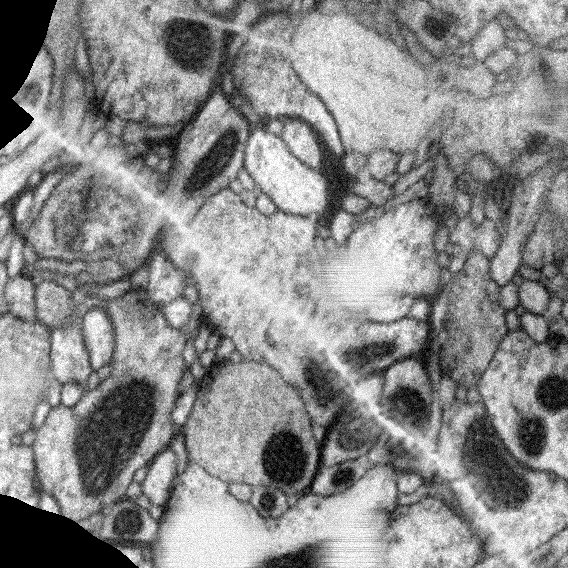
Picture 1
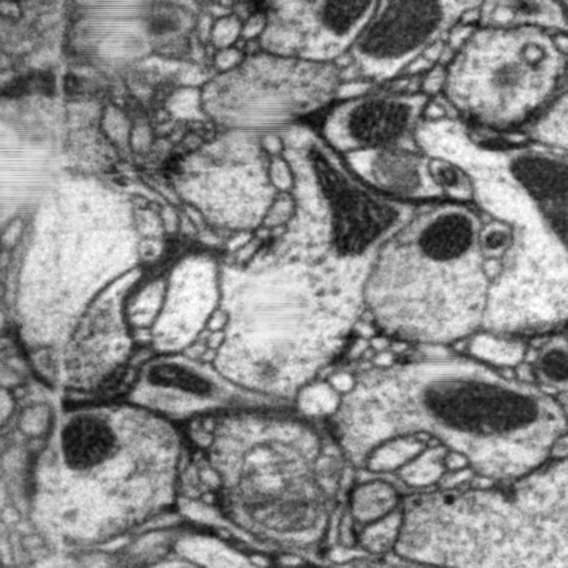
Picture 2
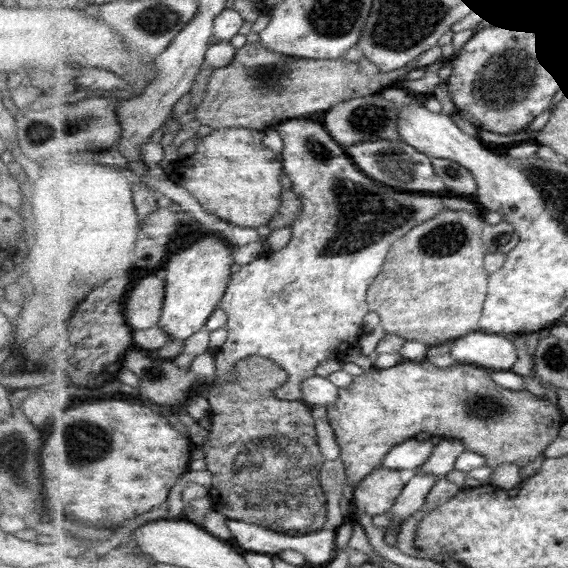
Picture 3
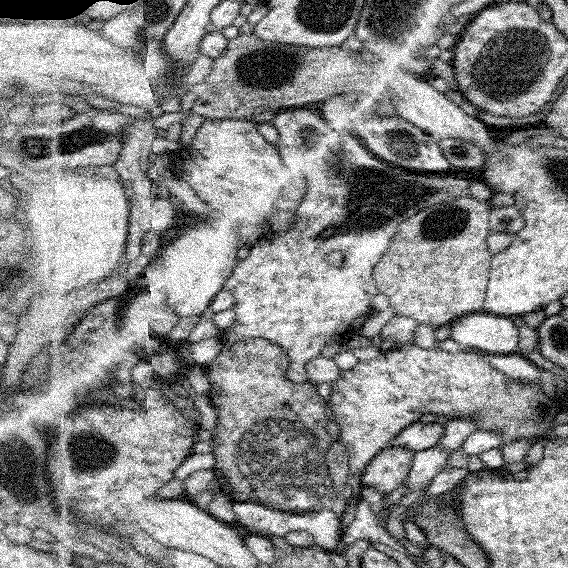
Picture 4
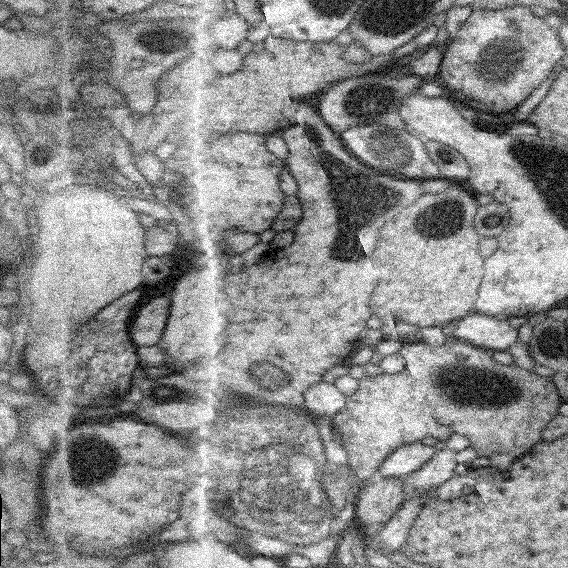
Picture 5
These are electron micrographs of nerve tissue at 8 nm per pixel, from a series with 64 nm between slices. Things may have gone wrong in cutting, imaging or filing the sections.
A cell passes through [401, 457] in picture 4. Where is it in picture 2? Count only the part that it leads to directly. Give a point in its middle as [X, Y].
[372, 501]

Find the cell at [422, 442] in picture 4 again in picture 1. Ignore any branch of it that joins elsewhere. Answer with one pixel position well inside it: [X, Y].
[99, 343]

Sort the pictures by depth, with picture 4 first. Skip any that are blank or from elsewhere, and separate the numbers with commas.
4, 3, 5, 2, 1

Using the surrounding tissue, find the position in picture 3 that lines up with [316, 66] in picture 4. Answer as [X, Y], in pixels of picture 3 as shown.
[321, 74]

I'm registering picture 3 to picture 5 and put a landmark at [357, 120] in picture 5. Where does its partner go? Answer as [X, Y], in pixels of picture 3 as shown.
[362, 139]

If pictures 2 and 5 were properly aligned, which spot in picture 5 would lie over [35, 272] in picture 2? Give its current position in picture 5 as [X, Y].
[40, 291]

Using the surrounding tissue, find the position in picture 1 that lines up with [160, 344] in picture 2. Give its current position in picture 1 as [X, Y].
[259, 143]

